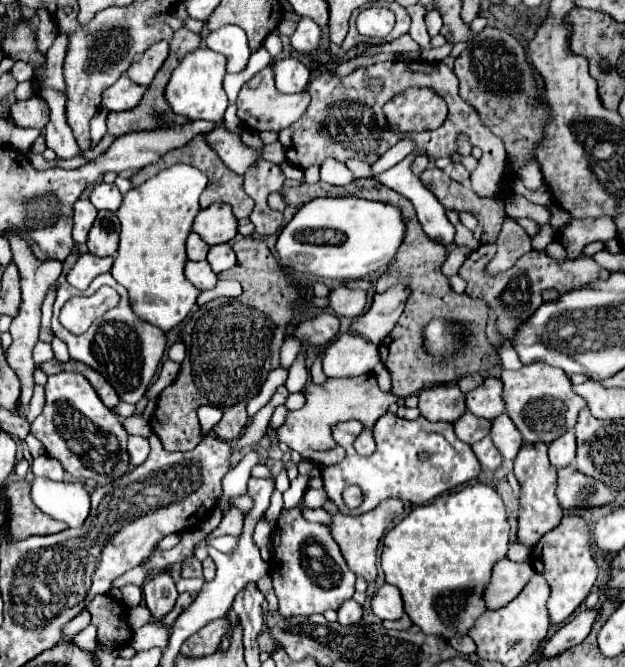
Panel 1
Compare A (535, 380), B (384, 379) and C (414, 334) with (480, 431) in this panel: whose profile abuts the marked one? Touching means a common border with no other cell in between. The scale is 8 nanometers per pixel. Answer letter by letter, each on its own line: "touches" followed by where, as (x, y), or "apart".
A: apart
B: apart
C: apart

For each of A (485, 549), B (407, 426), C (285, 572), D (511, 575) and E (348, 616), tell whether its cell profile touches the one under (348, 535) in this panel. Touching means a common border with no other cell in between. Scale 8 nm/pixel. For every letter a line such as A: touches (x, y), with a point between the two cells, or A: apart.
A: touches (390, 528)
B: touches (366, 511)
C: touches (341, 552)
D: apart
E: apart

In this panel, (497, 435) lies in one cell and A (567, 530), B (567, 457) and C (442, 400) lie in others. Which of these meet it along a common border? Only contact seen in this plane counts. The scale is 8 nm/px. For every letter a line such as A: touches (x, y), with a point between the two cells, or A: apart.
A: apart
B: apart
C: apart

